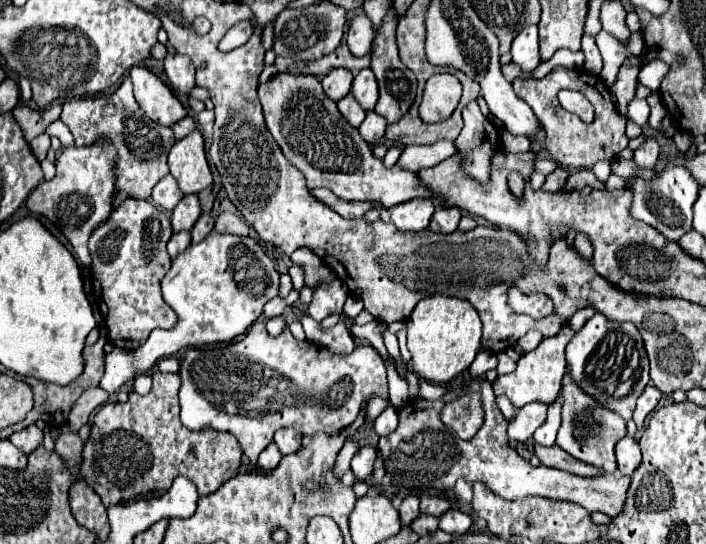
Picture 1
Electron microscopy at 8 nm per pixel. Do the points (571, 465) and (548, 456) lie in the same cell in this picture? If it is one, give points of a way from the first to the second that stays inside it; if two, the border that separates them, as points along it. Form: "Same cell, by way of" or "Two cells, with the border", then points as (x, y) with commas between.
Same cell, by way of (560, 464)

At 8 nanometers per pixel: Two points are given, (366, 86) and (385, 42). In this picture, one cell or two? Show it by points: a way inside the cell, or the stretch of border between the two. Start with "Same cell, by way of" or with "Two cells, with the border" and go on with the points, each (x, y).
Two cells, with the border (369, 68), (372, 69), (372, 71), (374, 72), (379, 87), (379, 99), (376, 103), (374, 110)

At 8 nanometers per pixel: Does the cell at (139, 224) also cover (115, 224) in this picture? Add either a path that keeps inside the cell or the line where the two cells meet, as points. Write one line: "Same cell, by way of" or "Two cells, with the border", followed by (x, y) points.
Same cell, by way of (128, 224)

